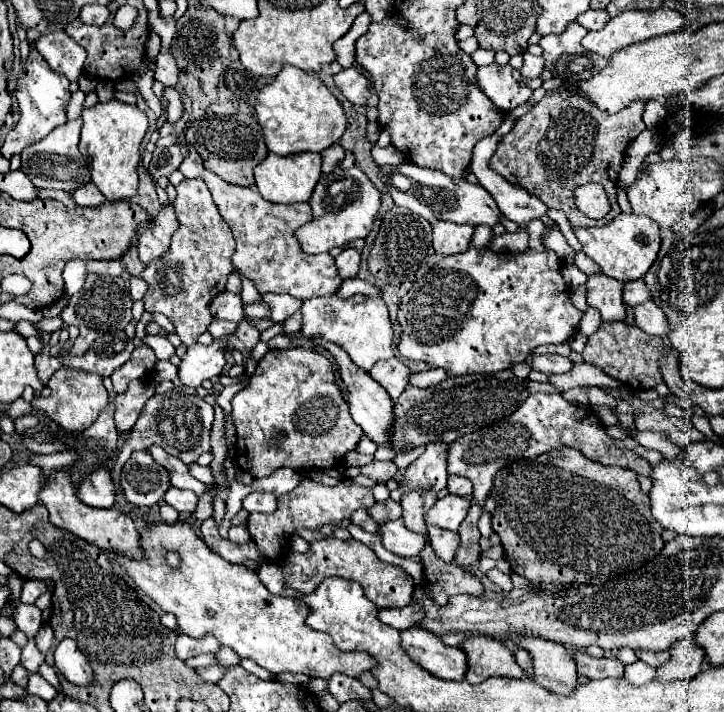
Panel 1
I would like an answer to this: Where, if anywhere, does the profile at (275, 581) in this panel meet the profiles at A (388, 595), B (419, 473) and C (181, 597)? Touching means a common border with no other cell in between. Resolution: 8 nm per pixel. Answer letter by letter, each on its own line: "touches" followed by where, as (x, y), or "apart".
A: touches (284, 576)
B: apart
C: touches (266, 586)

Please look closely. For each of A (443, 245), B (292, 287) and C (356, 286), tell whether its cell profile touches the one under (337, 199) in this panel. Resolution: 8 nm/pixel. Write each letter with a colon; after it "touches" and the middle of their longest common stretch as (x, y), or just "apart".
A: apart
B: touches (303, 226)
C: apart

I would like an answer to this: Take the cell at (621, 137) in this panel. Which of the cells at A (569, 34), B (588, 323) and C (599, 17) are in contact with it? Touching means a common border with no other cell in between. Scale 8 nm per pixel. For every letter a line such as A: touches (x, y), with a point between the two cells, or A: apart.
A: touches (567, 82)
B: apart
C: apart

